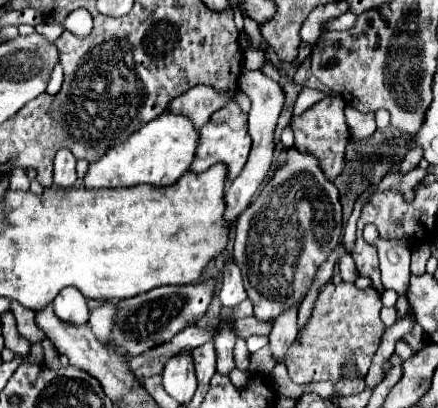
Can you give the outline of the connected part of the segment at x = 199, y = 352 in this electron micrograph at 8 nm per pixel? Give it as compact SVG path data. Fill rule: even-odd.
M213 341L197 347L193 351L193 359L197 361L197 381L199 381L199 387L207 389L211 377L215 375L215 347L213 347Z

